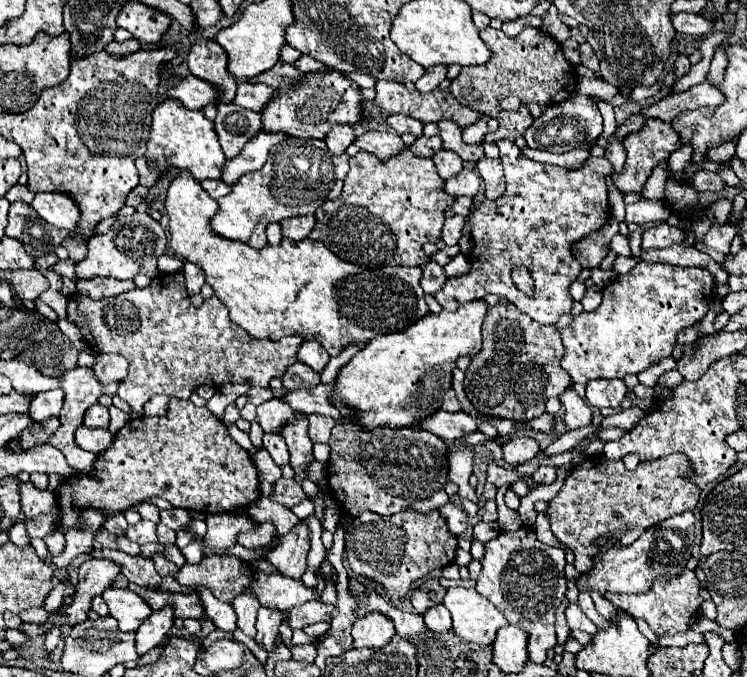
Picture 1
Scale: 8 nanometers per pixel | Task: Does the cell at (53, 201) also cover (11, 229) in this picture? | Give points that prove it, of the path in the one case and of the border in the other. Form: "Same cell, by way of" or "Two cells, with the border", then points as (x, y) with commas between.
Two cells, with the border (30, 205), (42, 220), (46, 220), (48, 224), (52, 224), (56, 228), (69, 231)

